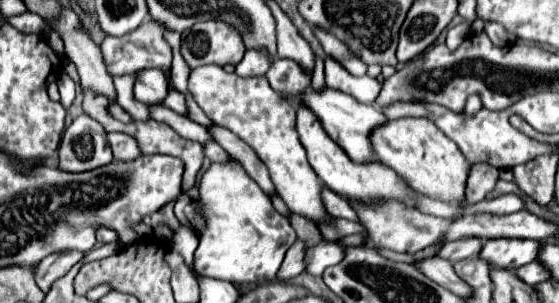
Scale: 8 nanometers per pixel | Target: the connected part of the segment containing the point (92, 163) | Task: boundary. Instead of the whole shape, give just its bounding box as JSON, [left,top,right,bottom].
[60,116,114,172]

